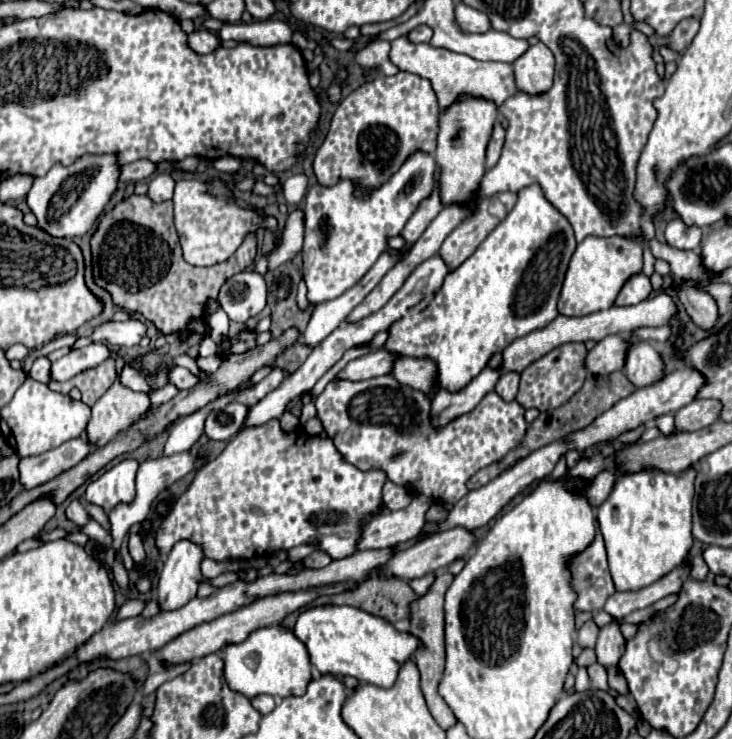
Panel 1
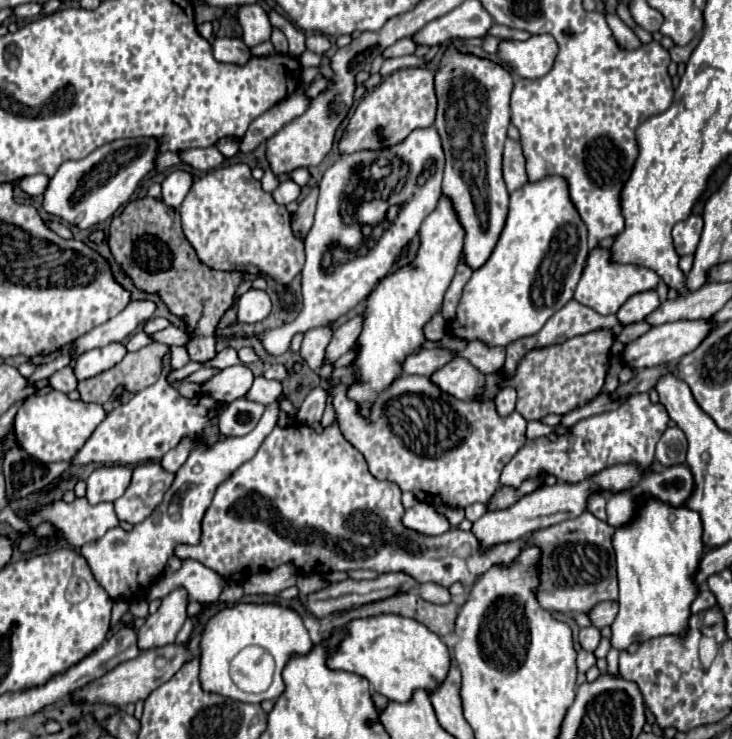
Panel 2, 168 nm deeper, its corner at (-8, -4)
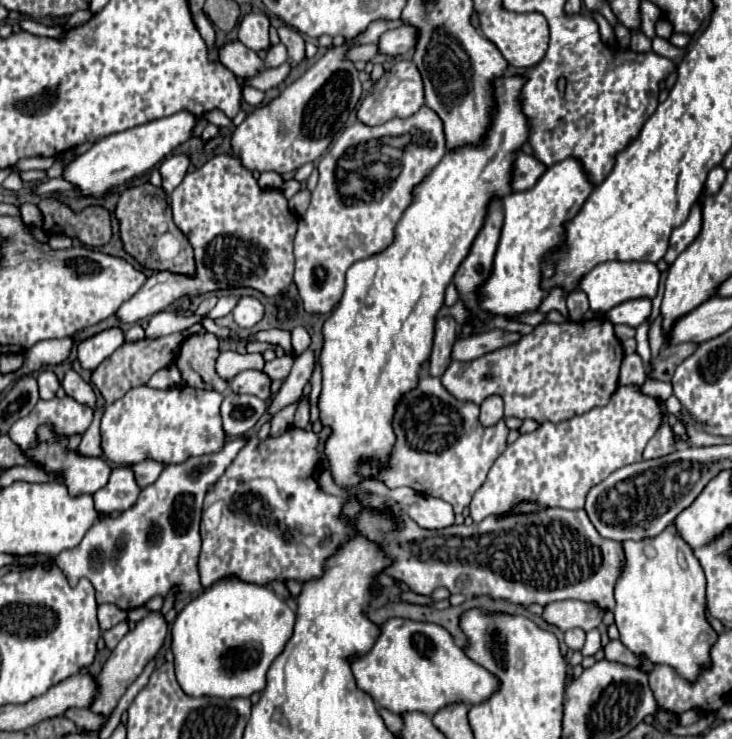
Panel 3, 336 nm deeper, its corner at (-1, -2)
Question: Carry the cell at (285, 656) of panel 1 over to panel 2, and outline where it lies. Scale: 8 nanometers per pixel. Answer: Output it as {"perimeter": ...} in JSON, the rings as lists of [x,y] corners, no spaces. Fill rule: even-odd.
{"perimeter":[[[236,602],[232,606],[224,606],[218,610],[204,626],[202,640],[200,640],[200,684],[206,692],[220,694],[238,702],[262,702],[262,700],[276,700],[284,692],[282,682],[282,668],[286,666],[292,654],[306,654],[312,648],[312,640],[308,630],[304,628],[302,616],[286,606],[280,604],[244,604]],[[246,646],[262,646],[272,654],[276,660],[276,674],[266,692],[248,694],[242,692],[230,678],[230,662],[232,658]]]}

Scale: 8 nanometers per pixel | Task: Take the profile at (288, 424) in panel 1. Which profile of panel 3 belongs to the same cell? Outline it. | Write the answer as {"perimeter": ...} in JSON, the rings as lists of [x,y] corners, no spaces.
{"perimeter":[[[243,370],[229,382],[229,388],[235,394],[255,394],[261,400],[267,400],[271,396],[269,384],[271,384],[271,380],[263,372],[259,372],[259,370]]]}

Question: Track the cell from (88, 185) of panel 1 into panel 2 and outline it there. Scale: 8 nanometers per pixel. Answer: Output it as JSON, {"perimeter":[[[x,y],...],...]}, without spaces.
{"perimeter":[[[122,138],[96,148],[82,160],[64,162],[44,192],[46,212],[64,218],[70,224],[76,224],[82,230],[104,222],[130,200],[138,182],[150,170],[154,170],[158,148],[160,144],[156,138]]]}

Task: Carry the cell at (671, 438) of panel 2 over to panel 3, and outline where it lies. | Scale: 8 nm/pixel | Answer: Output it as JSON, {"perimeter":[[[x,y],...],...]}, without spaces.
{"perimeter":[[[665,422],[655,432],[655,436],[649,440],[649,444],[647,444],[645,452],[643,452],[643,458],[651,460],[651,458],[657,458],[657,456],[667,456],[669,452],[675,452],[675,450],[677,450],[677,446],[675,446],[673,428]]]}

